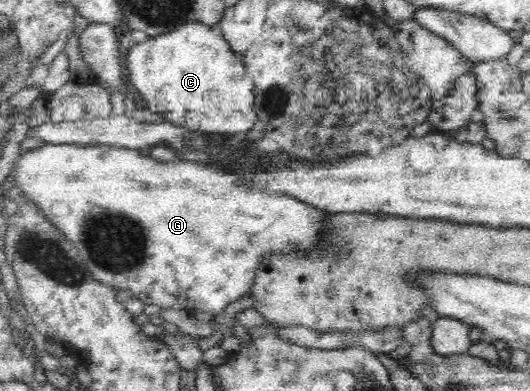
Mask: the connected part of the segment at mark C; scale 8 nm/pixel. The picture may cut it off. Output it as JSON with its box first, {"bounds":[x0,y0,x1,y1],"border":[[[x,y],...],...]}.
{"bounds":[126,21,259,137],"border":[[[191,21],[173,32],[156,37],[149,36],[134,44],[126,56],[130,84],[141,92],[151,112],[199,112],[203,114],[203,130],[200,133],[225,134],[245,137],[255,128],[259,115],[255,112],[255,81],[245,70],[242,57],[238,55],[223,36],[220,23],[206,25]]]}

